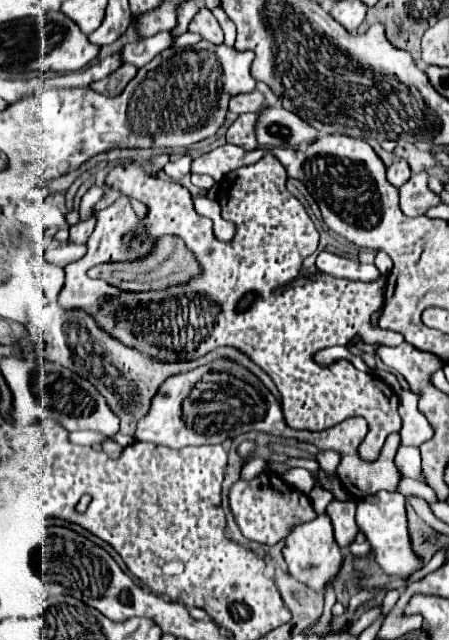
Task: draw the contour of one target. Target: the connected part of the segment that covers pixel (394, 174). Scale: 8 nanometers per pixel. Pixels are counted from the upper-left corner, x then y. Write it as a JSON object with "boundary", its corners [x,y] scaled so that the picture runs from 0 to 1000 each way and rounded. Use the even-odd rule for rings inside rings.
{"boundary":[[[886,248],[886,252],[878,252],[878,255],[864,261],[864,280],[869,280],[869,286],[882,289],[882,292],[891,292],[895,286],[904,286],[913,273],[918,273],[918,267],[913,267],[904,248]]]}

